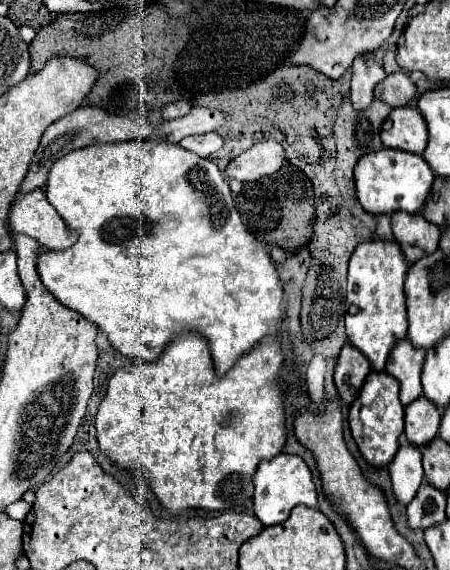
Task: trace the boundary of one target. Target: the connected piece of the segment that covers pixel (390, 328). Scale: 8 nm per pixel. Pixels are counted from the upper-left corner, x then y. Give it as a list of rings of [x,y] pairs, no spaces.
[[[381,240],[359,244],[349,262],[345,302],[347,306],[359,306],[361,312],[359,316],[345,316],[345,330],[349,344],[369,360],[375,372],[383,372],[393,346],[407,338],[407,304],[403,286],[407,268],[401,248],[395,242]]]

